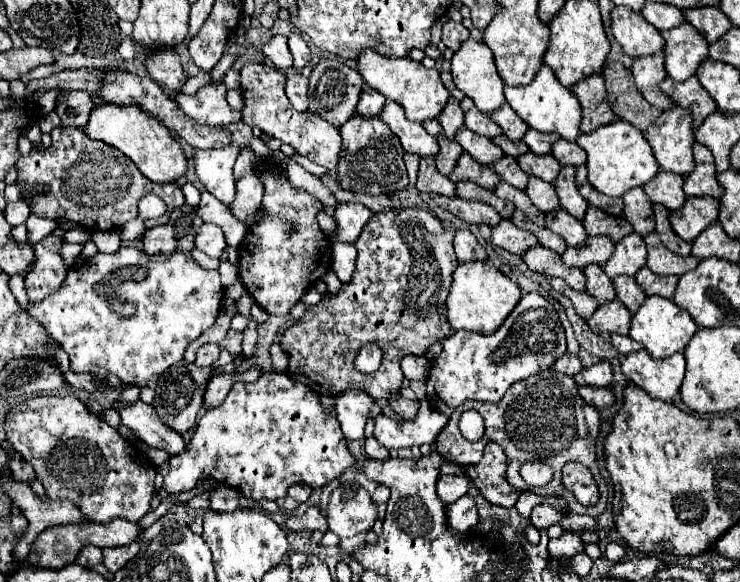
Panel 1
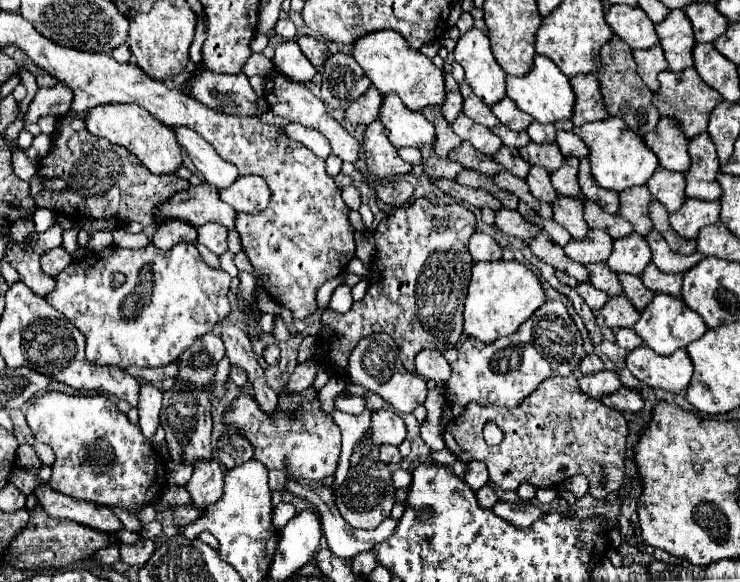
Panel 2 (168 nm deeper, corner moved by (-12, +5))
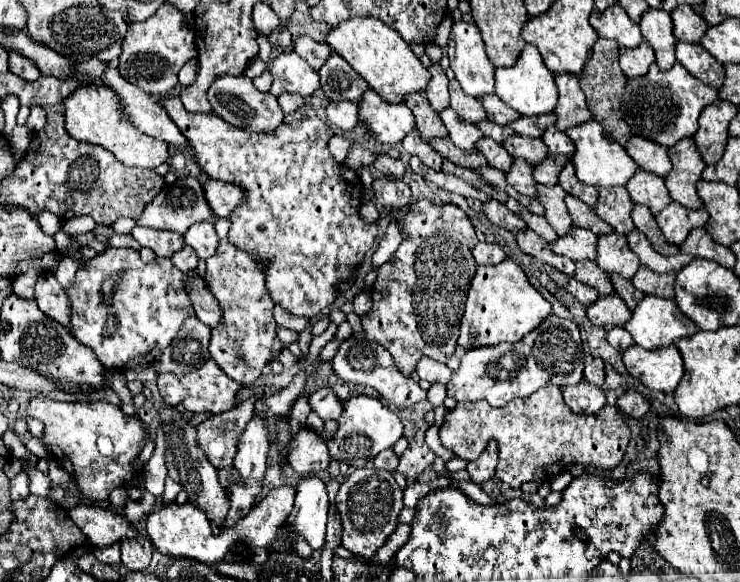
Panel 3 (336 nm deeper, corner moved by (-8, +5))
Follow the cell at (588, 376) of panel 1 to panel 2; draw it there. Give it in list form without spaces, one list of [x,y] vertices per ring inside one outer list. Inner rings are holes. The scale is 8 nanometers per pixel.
[[[602,371],[602,373],[594,373],[594,375],[584,375],[578,379],[580,391],[584,391],[584,395],[588,395],[590,399],[600,399],[604,395],[610,395],[620,385],[622,383],[614,371]]]

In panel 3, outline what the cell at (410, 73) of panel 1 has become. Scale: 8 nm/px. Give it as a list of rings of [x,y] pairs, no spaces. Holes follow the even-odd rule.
[[[352,17],[336,29],[330,29],[326,43],[330,43],[330,47],[364,77],[370,89],[374,89],[388,103],[404,103],[408,95],[424,93],[428,81],[432,79],[430,71],[412,53],[410,45],[380,19]]]

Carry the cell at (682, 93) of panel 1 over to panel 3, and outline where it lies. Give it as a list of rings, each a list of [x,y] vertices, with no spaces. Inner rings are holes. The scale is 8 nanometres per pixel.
[[[656,63],[648,71],[648,77],[630,79],[624,93],[624,115],[634,127],[634,133],[656,141],[664,147],[676,145],[684,137],[694,137],[698,131],[700,111],[718,99],[718,91],[700,83],[686,67],[676,63],[670,71],[662,71]]]

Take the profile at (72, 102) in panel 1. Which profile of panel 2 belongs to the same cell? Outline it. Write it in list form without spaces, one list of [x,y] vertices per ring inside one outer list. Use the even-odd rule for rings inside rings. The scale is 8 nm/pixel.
[[[54,85],[50,89],[40,87],[30,103],[30,109],[26,113],[28,123],[36,123],[44,115],[64,115],[70,109],[72,103],[72,91],[66,85]]]

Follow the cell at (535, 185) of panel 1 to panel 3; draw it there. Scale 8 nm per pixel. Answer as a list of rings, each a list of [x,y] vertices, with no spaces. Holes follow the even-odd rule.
[[[514,159],[512,169],[506,173],[508,183],[522,195],[536,197],[536,181],[534,181],[534,167],[524,159]]]

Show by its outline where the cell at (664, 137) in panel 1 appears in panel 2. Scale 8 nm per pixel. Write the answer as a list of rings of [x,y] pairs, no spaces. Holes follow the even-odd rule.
[[[662,117],[658,125],[642,137],[648,149],[658,157],[662,169],[686,173],[690,167],[688,157],[688,139],[680,133],[680,127],[672,121]]]

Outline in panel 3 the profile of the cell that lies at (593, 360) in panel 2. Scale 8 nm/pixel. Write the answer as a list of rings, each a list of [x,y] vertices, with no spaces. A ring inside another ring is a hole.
[[[592,359],[592,363],[586,365],[586,369],[584,369],[584,379],[596,387],[602,387],[602,383],[604,383],[604,361]]]

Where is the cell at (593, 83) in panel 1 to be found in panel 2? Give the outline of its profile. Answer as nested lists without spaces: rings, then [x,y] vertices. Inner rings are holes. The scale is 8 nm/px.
[[[574,75],[570,79],[570,85],[576,95],[574,113],[572,113],[574,125],[584,125],[584,123],[600,121],[608,117],[604,103],[602,103],[598,81],[594,75]]]

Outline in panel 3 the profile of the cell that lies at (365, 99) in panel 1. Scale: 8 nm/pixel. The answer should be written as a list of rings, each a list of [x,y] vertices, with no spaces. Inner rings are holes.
[[[347,100],[330,102],[326,107],[326,115],[333,125],[350,131],[358,123],[358,104]]]

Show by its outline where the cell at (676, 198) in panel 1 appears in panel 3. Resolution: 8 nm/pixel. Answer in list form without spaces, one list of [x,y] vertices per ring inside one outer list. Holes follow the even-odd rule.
[[[638,171],[628,183],[626,189],[634,203],[650,207],[654,213],[662,211],[670,205],[670,195],[666,189],[666,181],[658,175],[652,175],[650,171]]]

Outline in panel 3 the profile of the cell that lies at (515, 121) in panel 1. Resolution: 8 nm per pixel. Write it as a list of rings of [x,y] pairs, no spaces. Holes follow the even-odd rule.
[[[484,95],[482,105],[486,109],[488,119],[498,125],[508,125],[508,123],[514,123],[516,119],[520,119],[520,113],[512,111],[504,101],[500,101],[498,95]]]

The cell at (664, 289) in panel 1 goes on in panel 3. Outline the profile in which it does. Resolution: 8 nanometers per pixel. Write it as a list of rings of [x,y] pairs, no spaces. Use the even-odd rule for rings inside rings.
[[[642,265],[632,277],[632,283],[644,295],[674,299],[674,279],[676,279],[676,273],[654,273]]]

